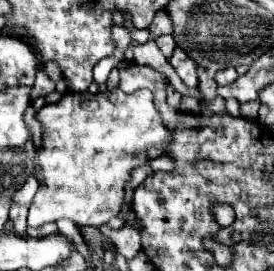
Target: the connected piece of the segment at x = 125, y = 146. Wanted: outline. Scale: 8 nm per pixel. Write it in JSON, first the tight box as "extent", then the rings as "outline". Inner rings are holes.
{"extent":[28,87,170,227],"outline":[[[120,87],[106,93],[66,93],[56,105],[44,105],[36,113],[46,127],[44,151],[38,157],[46,187],[40,187],[28,213],[28,227],[48,221],[72,219],[76,225],[102,225],[120,213],[124,187],[136,167],[164,155],[170,145],[170,129],[154,109],[152,93],[140,89],[132,95]]]}

